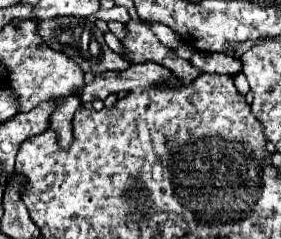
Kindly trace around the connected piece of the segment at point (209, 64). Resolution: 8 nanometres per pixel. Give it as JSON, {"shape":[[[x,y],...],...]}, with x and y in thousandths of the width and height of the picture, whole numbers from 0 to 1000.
{"shape":[[[698,213],[687,243],[673,251],[680,268],[694,268],[726,305],[772,305],[772,310],[836,310],[843,293],[861,289],[861,264],[794,222],[730,222]]]}

